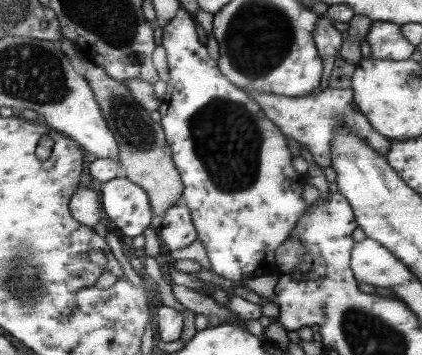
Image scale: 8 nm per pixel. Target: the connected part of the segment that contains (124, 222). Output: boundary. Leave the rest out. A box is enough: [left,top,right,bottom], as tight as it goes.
[102,176,156,240]

